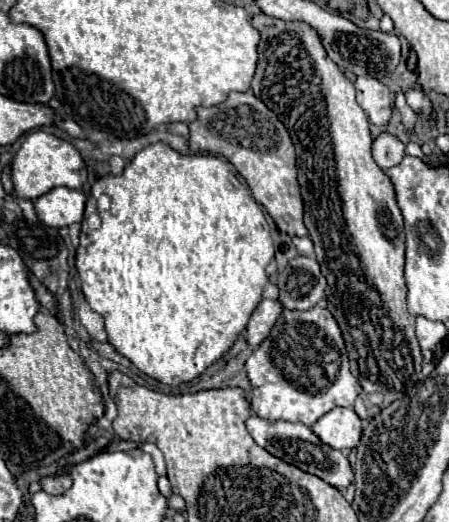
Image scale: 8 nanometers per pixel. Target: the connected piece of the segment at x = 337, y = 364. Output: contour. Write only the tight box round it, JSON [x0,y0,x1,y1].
[245,302,363,426]

